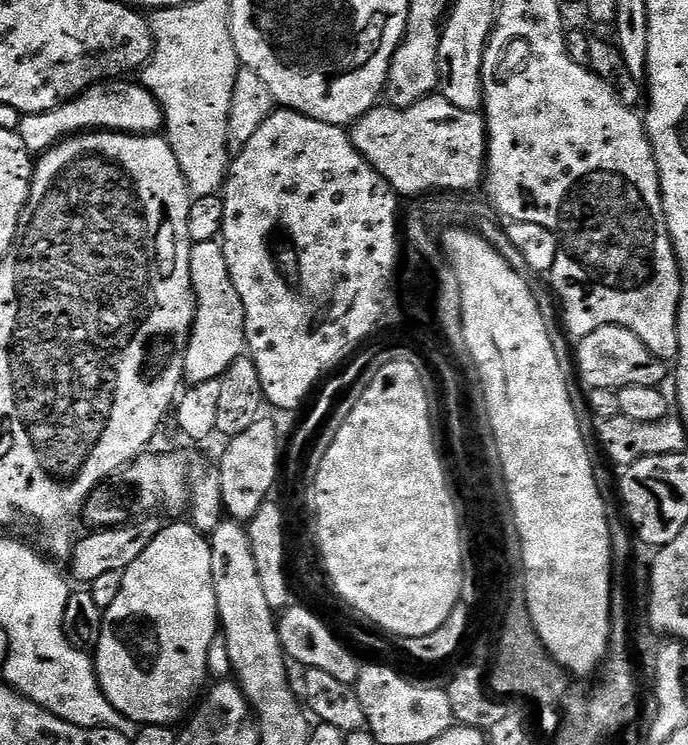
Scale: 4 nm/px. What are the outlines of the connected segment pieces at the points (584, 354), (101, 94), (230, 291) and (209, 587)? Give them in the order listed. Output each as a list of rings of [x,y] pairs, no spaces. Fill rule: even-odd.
[[[607,324],[601,328],[596,328],[590,334],[579,337],[578,343],[574,348],[574,359],[576,361],[578,379],[585,389],[611,388],[619,390],[626,386],[654,386],[658,388],[665,383],[663,380],[667,376],[669,379],[670,376],[669,365],[657,358],[646,344],[638,338],[638,334],[634,334],[617,324]]]
[[[117,78],[91,84],[85,92],[49,112],[30,112],[20,117],[19,134],[26,150],[43,154],[61,140],[77,132],[131,132],[156,134],[164,127],[164,110],[143,83],[131,84],[131,79]]]
[[[211,240],[193,244],[190,254],[192,289],[196,295],[196,317],[188,339],[184,378],[189,385],[219,380],[220,375],[245,351],[244,307],[234,290],[230,270],[226,266],[223,243]]]
[[[190,522],[169,523],[123,573],[118,598],[104,609],[102,634],[94,649],[96,677],[106,699],[138,726],[175,725],[175,720],[187,710],[188,703],[199,694],[204,680],[209,679],[206,650],[210,650],[210,642],[218,634],[211,549],[209,537]]]

